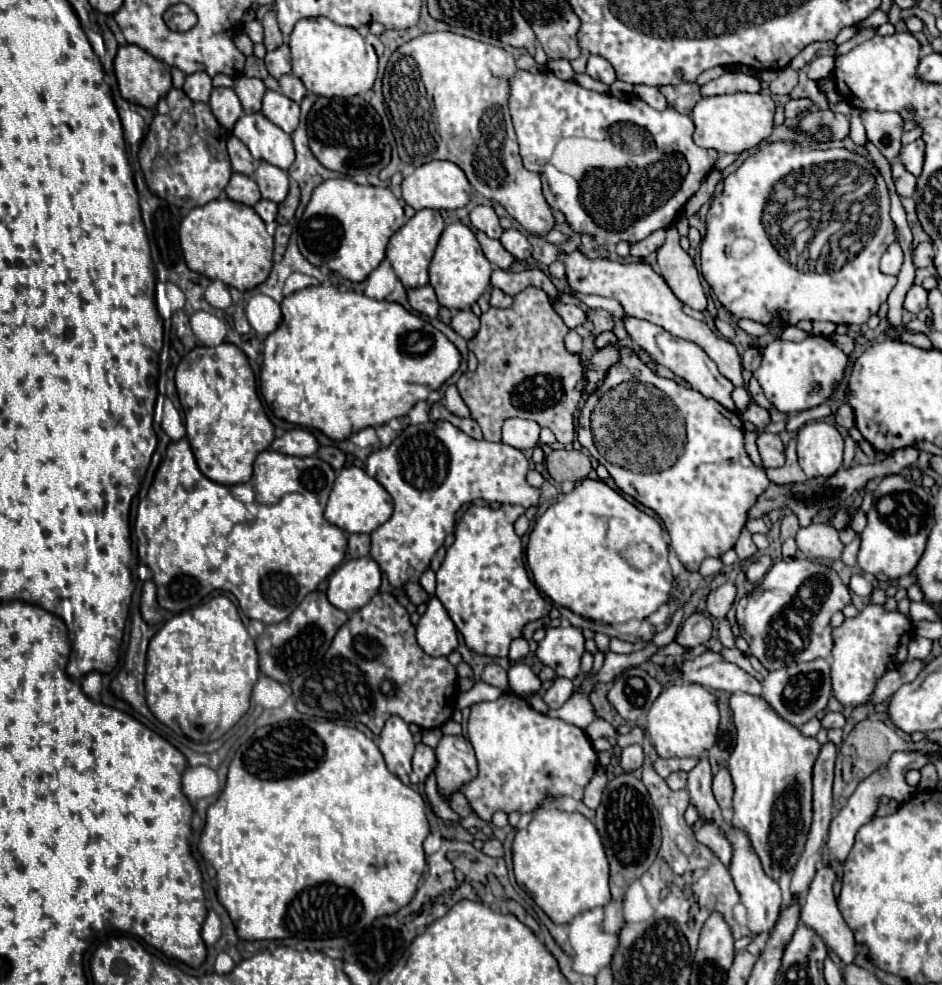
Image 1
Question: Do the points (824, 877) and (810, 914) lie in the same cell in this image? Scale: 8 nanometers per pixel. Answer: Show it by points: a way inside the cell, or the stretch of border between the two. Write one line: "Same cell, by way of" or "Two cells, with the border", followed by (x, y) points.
Same cell, by way of (828, 896)

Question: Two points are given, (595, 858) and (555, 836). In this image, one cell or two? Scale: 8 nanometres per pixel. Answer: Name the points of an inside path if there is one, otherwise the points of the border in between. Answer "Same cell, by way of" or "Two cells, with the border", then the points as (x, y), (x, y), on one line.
Same cell, by way of (577, 847)

